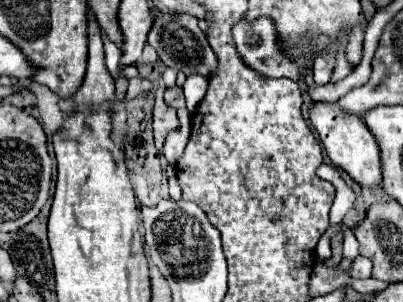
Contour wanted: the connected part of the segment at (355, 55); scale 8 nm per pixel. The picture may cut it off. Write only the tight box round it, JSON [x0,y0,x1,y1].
[346,28,364,66]

